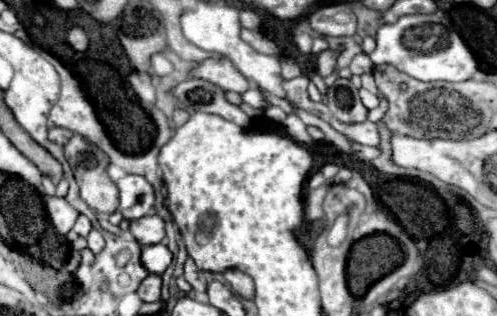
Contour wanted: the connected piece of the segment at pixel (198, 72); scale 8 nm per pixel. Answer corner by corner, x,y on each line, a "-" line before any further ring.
209,58
209,60
201,62
193,70
193,76
209,80
209,82
221,86
223,90
231,90
231,92
239,92
239,94
249,90
249,80
227,58

